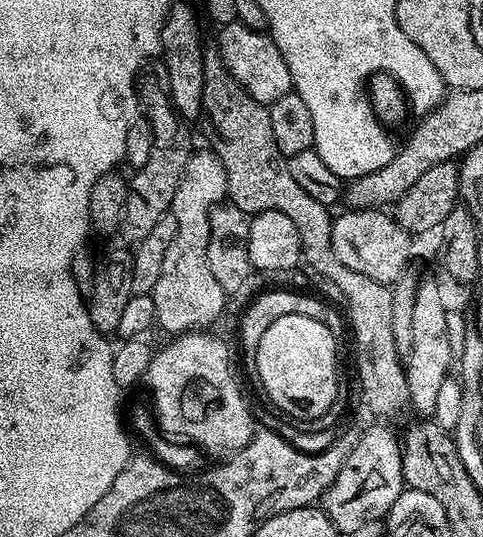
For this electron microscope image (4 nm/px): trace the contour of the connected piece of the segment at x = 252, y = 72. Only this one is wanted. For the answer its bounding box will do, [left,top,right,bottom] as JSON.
[218,22,293,106]

